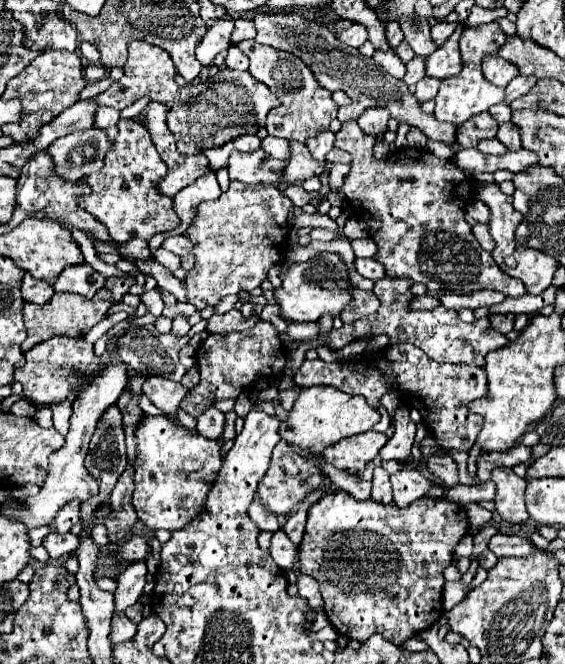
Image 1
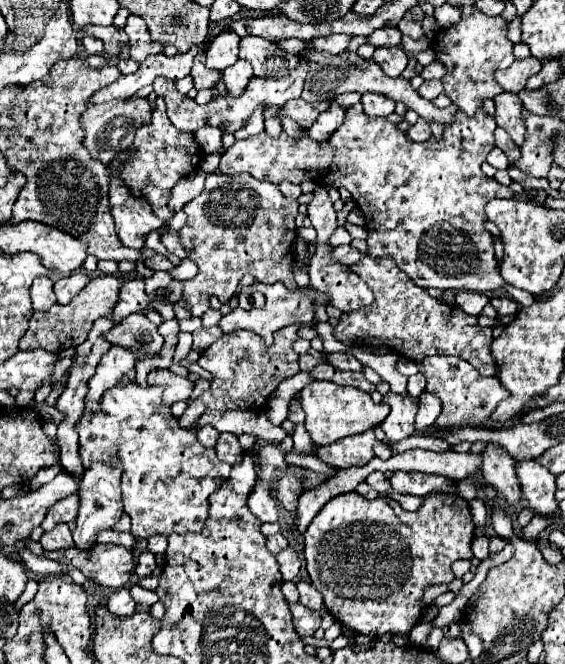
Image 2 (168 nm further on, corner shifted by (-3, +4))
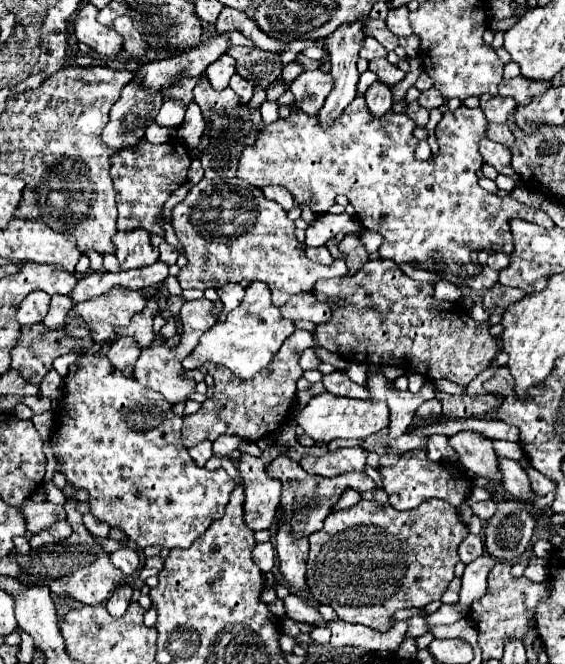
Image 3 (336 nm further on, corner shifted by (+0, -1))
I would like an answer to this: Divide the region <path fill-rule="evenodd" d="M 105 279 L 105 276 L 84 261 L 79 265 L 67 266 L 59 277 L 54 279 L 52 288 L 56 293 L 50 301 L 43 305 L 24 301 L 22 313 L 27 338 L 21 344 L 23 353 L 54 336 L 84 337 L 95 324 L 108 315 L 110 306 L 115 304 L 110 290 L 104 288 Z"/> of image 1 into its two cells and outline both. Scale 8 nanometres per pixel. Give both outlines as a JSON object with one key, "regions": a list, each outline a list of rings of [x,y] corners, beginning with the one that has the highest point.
{"regions":[[[[84,261],[62,270],[59,277],[52,282],[52,288],[56,293],[74,293],[91,299],[104,287],[105,279],[105,276]]],[[[100,288],[94,298],[87,299],[74,293],[55,293],[45,304],[33,304],[24,301],[22,307],[23,321],[27,329],[27,338],[21,344],[23,353],[31,350],[33,346],[49,340],[54,336],[67,335],[70,338],[84,337],[95,324],[108,315],[110,306],[115,304],[108,288]]]]}

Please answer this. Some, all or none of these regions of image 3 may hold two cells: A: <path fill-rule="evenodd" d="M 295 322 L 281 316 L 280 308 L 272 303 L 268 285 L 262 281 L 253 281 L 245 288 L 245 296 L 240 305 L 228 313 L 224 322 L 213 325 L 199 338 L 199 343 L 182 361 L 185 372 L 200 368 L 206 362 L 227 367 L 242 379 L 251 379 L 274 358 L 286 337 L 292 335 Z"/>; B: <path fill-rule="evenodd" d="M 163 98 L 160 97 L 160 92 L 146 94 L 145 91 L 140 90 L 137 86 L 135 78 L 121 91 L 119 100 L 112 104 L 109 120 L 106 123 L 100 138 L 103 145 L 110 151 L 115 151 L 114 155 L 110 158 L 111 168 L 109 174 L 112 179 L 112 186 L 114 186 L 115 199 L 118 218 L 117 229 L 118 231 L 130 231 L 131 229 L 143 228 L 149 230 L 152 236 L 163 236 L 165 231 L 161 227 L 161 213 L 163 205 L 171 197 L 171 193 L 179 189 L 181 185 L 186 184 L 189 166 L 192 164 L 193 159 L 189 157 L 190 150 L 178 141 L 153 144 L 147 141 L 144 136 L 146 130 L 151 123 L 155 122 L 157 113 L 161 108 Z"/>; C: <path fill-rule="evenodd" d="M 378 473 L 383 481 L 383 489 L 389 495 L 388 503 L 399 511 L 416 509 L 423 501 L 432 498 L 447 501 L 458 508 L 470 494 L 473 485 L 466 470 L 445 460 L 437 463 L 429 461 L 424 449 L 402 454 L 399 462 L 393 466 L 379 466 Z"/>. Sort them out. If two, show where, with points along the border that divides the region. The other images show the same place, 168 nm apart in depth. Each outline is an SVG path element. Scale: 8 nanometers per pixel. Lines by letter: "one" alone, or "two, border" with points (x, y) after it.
A: one
B: two, border (144, 136), (131, 146), (123, 147), (115, 152)
C: one

